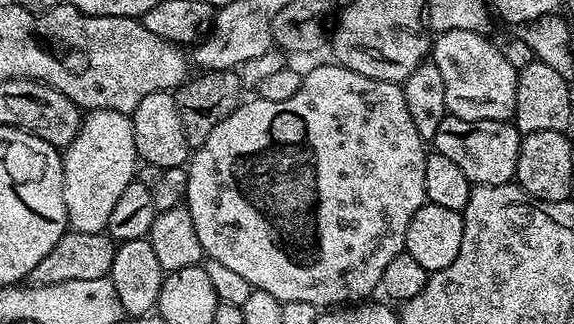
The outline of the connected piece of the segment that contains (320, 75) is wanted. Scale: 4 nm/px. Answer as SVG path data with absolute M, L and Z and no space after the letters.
M338 63L330 64L319 65L316 69L306 70L303 73L303 82L297 91L297 95L293 95L290 99L284 99L281 103L273 103L262 99L254 99L255 101L244 100L230 115L225 119L221 119L221 123L217 123L217 127L213 127L213 131L209 134L209 139L205 139L205 143L201 148L194 150L193 156L186 166L187 195L185 208L189 211L189 215L193 215L193 227L197 227L197 239L201 239L201 247L204 254L212 261L225 263L225 267L229 267L231 270L237 271L237 275L242 275L243 278L249 279L252 289L269 291L269 295L277 295L277 299L281 302L298 299L300 303L313 303L320 307L339 307L344 303L359 303L364 299L370 298L367 296L379 289L379 280L382 273L385 272L385 267L389 267L389 262L398 253L404 252L403 244L405 243L405 231L409 231L409 219L413 219L415 212L427 201L427 196L425 195L425 159L427 158L428 150L425 148L425 142L421 139L421 135L417 135L417 127L413 127L413 119L409 116L409 106L405 103L405 95L402 88L394 81L369 79L365 75L361 75L352 69L346 69L346 67Z

